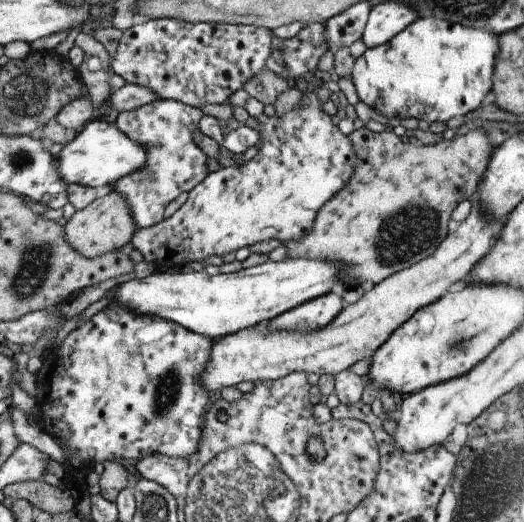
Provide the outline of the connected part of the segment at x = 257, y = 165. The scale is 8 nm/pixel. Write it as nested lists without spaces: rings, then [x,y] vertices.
[[[316,92],[303,93],[302,102],[300,106],[296,107],[298,110],[292,110],[286,113],[282,117],[277,115],[273,117],[267,117],[266,114],[262,114],[258,117],[260,121],[260,132],[262,144],[260,151],[248,162],[240,163],[239,167],[229,170],[221,170],[215,167],[210,171],[209,175],[199,184],[189,192],[190,196],[188,200],[180,210],[176,211],[172,217],[164,219],[162,222],[159,222],[157,225],[154,225],[150,228],[140,228],[137,229],[132,237],[132,245],[135,249],[140,251],[142,257],[145,258],[145,261],[154,262],[157,258],[164,259],[168,261],[168,265],[179,265],[182,267],[187,263],[192,263],[194,261],[203,262],[204,259],[208,257],[222,257],[227,253],[232,253],[232,251],[238,251],[243,247],[252,247],[252,245],[270,239],[277,239],[283,244],[288,243],[288,241],[302,241],[302,237],[308,237],[308,233],[312,231],[314,227],[314,221],[316,221],[316,215],[318,215],[318,209],[322,209],[322,205],[326,205],[326,201],[330,201],[336,193],[342,191],[342,187],[350,181],[352,173],[354,173],[354,165],[356,165],[356,155],[354,154],[354,148],[348,139],[348,136],[345,136],[337,125],[332,123],[331,117],[322,110],[322,103],[318,100]]]

